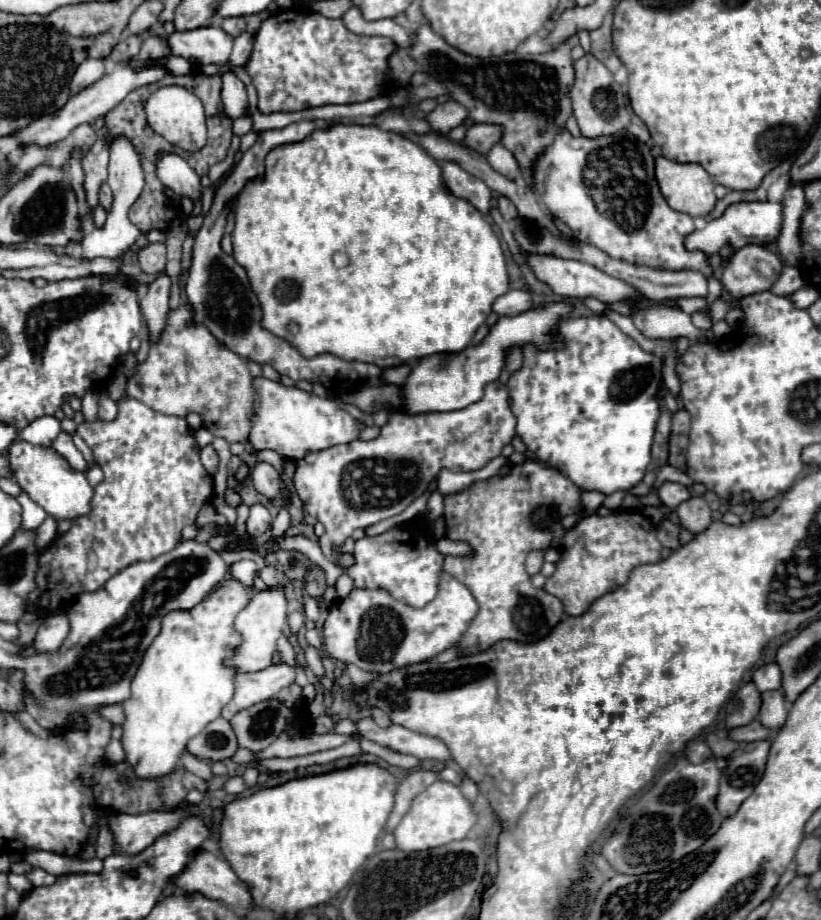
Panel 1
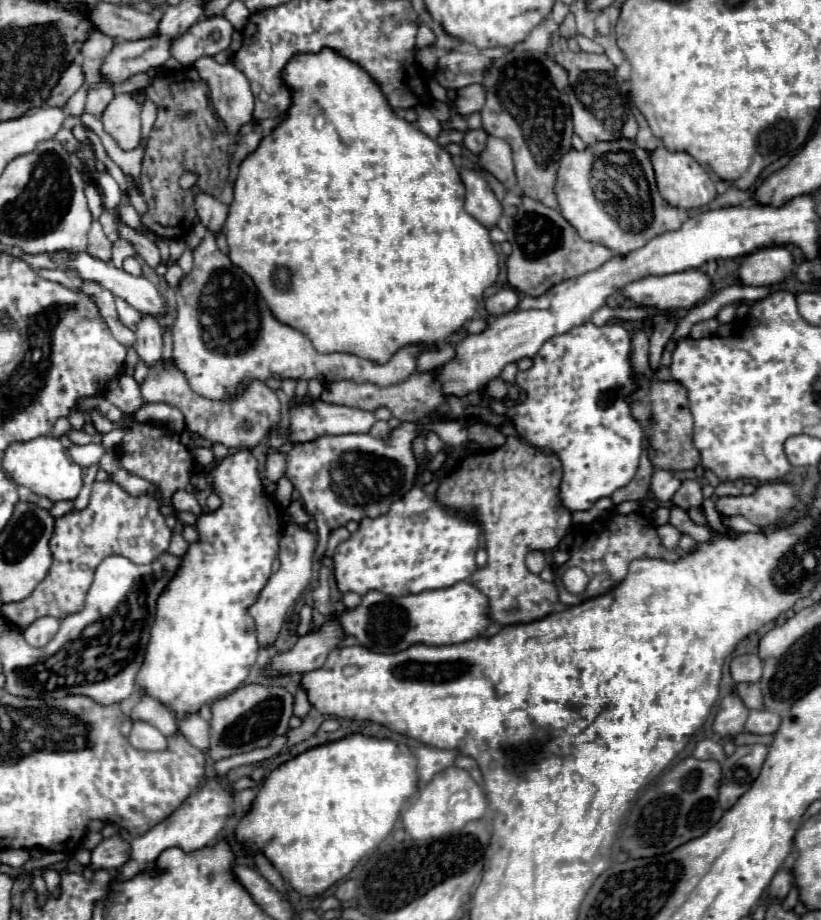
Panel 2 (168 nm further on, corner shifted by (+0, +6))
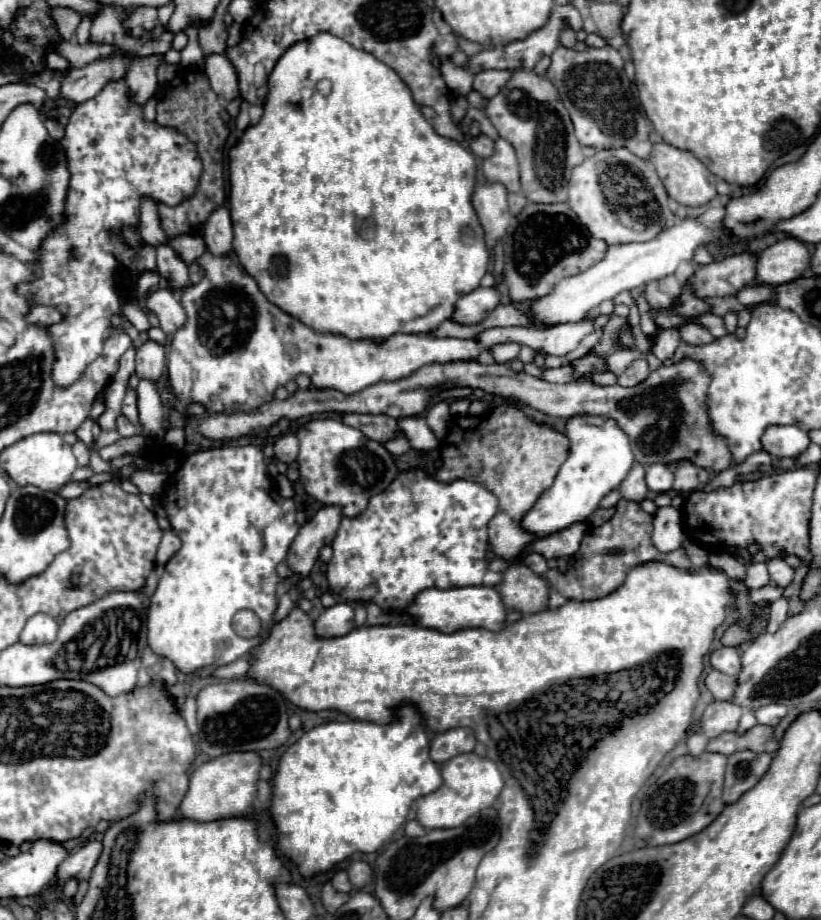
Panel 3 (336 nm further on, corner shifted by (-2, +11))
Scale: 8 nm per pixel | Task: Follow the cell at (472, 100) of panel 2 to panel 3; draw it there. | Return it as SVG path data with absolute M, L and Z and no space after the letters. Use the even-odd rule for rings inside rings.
M487 70L487 72L479 72L473 80L473 90L477 90L483 98L491 98L495 96L495 92L499 92L499 88L503 86L503 80L507 80L507 72L509 70Z

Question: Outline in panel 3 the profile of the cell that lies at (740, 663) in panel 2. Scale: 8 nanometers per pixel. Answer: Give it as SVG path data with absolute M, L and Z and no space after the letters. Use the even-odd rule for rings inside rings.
M727 646L727 648L711 652L711 664L719 672L735 676L741 672L741 656L743 656L743 652L739 648Z

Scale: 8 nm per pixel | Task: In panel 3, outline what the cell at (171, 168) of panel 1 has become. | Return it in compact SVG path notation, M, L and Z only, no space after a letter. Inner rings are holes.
M219 206L211 212L211 216L205 222L205 244L209 252L215 252L215 256L223 256L231 250L233 240L233 224L229 218L229 210L225 206Z

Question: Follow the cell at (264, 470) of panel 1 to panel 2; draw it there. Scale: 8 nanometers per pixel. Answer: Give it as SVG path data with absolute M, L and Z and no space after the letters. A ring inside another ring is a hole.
M271 453L265 461L265 477L275 483L283 475L285 475L285 455L283 453Z

